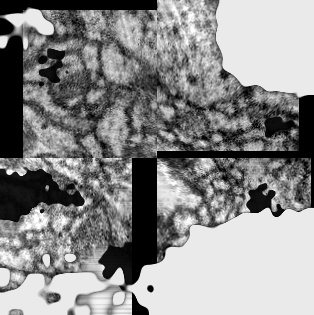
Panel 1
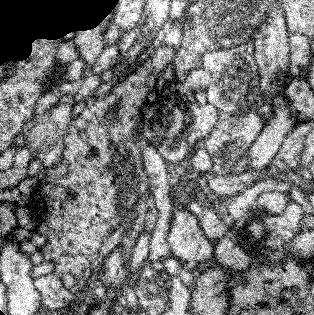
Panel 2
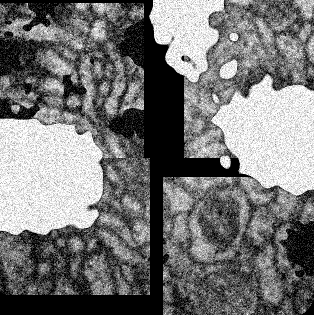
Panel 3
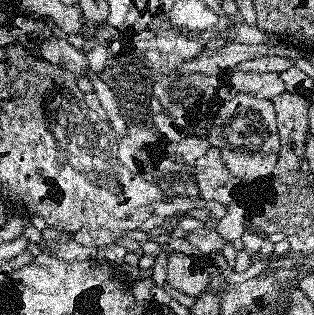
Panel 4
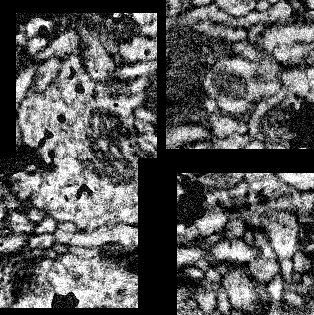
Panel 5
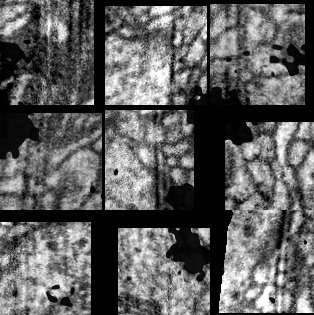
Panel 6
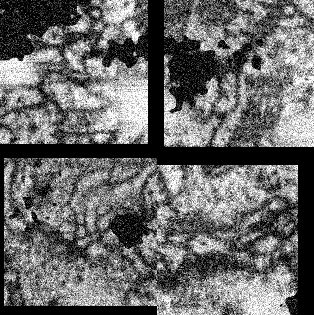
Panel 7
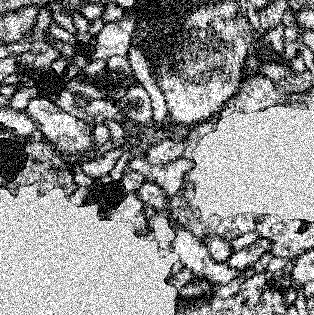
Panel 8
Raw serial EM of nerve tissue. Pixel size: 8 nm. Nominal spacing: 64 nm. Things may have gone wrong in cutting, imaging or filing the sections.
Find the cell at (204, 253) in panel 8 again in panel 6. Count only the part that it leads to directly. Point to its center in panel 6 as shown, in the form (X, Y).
(195, 51)

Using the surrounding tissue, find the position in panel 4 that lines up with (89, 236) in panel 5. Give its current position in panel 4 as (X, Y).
(71, 238)

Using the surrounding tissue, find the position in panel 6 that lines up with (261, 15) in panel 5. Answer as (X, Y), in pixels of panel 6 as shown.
(313, 152)

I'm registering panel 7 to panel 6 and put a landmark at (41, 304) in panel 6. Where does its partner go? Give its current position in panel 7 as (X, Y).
(238, 173)

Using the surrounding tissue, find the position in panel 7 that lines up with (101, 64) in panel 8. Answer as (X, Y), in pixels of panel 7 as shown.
(111, 28)

